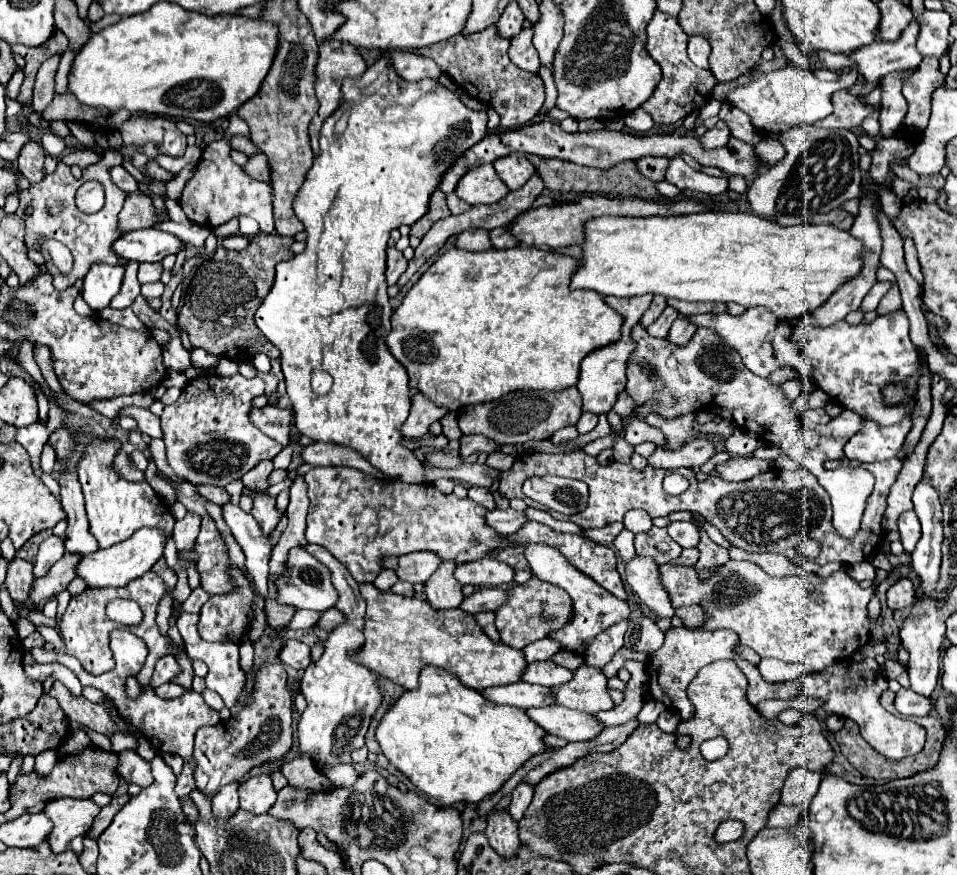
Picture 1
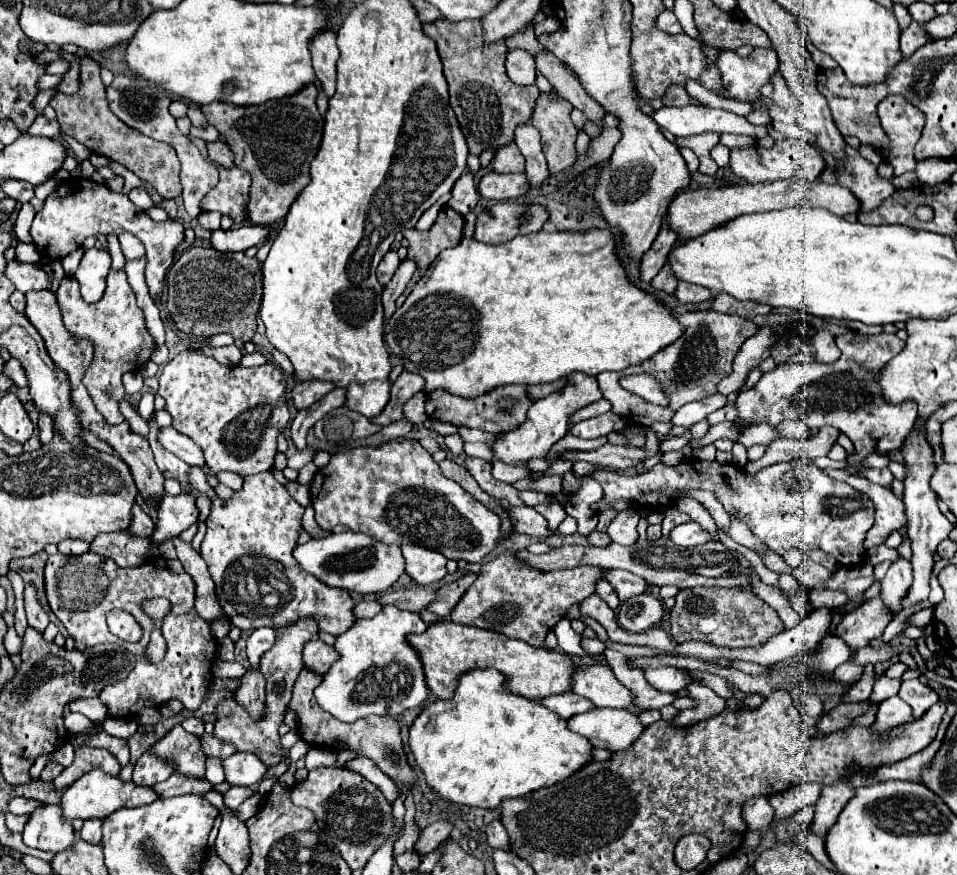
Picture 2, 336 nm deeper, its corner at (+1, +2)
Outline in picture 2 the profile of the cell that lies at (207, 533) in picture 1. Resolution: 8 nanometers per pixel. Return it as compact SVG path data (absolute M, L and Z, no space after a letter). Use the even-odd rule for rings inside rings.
M196 466L190 468L190 482L200 494L208 494L208 498L212 500L212 510L210 510L210 516L205 522L207 530L202 542L200 556L206 560L206 564L210 568L212 580L216 584L218 602L234 626L238 626L240 630L250 630L250 628L256 630L260 626L280 628L280 626L290 626L290 624L304 620L304 618L314 618L320 632L328 632L334 636L346 632L348 626L352 626L352 622L356 618L352 614L354 600L350 598L350 594L346 590L340 590L340 588L328 588L326 584L316 580L312 574L306 574L298 566L298 562L294 560L292 550L296 546L298 532L302 528L300 524L302 524L304 508L274 478L272 470L244 478L242 490L234 492L234 496L230 500L220 500L216 496L214 488L208 484L204 472ZM224 540L232 542L232 546L224 546L222 544Z

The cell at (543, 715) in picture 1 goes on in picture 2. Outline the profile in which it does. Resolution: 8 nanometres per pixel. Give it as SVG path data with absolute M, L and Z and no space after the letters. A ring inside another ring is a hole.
M592 708L566 722L568 730L588 738L596 748L610 752L626 750L644 730L636 714L618 708Z

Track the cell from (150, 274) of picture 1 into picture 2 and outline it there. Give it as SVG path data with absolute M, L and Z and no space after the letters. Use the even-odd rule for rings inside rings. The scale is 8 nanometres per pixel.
M122 234L118 240L120 240L120 246L122 246L122 254L124 254L124 258L126 258L128 262L144 256L144 246L142 246L142 242L140 242L138 238L134 238L132 234Z

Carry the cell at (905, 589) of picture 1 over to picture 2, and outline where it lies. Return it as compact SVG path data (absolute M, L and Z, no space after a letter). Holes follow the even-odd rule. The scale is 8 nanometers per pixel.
M876 596L858 608L848 610L836 628L836 636L840 636L850 648L856 650L860 646L868 646L870 640L880 638L892 618L894 612L884 606L884 600L880 596Z

